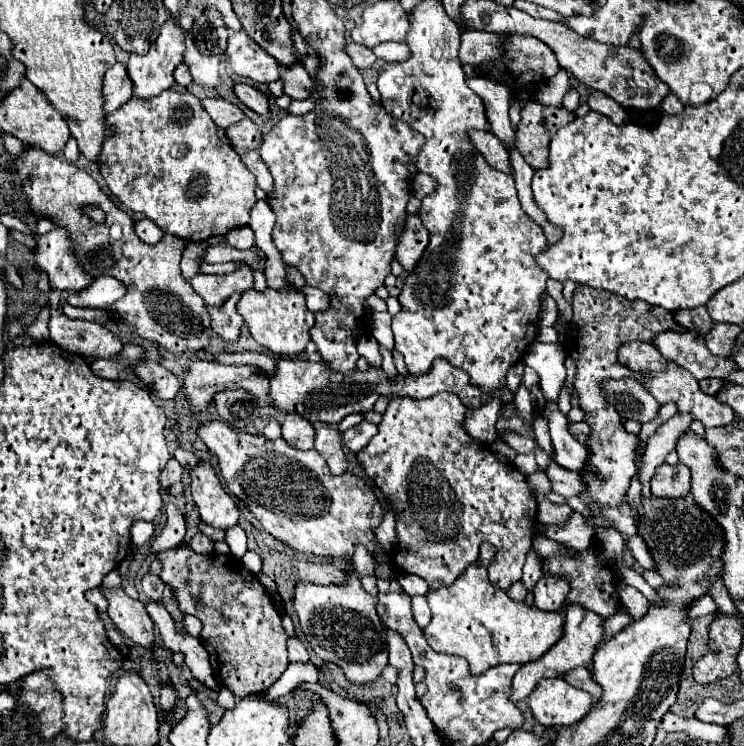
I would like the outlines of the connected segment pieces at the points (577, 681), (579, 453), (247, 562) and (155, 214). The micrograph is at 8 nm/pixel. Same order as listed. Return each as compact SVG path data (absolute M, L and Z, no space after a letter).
M579 668L579 670L571 670L565 680L577 688L583 688L587 690L589 694L593 694L595 700L601 700L601 686L597 686L593 682L593 676L591 676L591 670L589 668Z
M547 404L543 410L543 416L549 420L549 432L551 432L551 440L555 448L553 460L563 468L581 474L581 466L585 466L585 458L589 458L589 448L581 446L571 436L569 422L555 404Z
M251 550L241 558L241 564L243 564L245 570L249 570L251 574L257 574L257 572L261 570L261 558L259 558L259 554L255 554L255 552L251 552Z
M165 90L165 92L157 94L157 98L133 98L131 96L129 102L125 102L125 106L121 106L113 114L109 114L109 126L115 128L115 136L105 140L105 144L103 144L101 174L103 174L109 190L117 196L117 200L123 206L133 210L135 214L147 216L157 226L161 226L165 232L169 232L173 236L179 236L179 238L183 238L187 242L205 242L211 236L225 236L229 230L249 224L249 212L251 212L251 208L257 202L257 198L255 198L255 178L253 178L251 170L247 170L247 166L241 162L241 158L233 150L233 146L229 144L225 132L217 124L213 124L213 120L209 118L207 110L201 106L201 100L197 96L193 96L189 92L175 92L175 90Z

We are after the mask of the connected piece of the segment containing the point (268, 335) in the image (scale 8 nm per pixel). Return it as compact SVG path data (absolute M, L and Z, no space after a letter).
M251 288L251 290L241 294L237 310L243 316L251 336L261 346L271 350L273 354L297 356L297 354L305 352L305 346L311 340L309 330L311 330L315 318L313 318L313 312L305 306L305 296L299 290L277 292L273 288L267 288L265 292L257 292Z

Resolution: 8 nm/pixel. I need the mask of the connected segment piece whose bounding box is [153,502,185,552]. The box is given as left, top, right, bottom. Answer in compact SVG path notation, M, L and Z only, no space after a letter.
M169 502L165 506L165 512L167 512L167 524L165 524L163 532L153 540L153 552L177 548L185 536L185 518L183 518L181 510Z

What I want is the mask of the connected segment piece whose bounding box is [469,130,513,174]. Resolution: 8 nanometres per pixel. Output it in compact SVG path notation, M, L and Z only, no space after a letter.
M471 130L469 132L469 138L473 142L473 146L485 156L487 164L493 166L495 170L501 170L501 172L513 172L511 170L511 164L509 164L509 154L507 150L503 148L503 144L491 134L491 132L483 132L483 130Z

